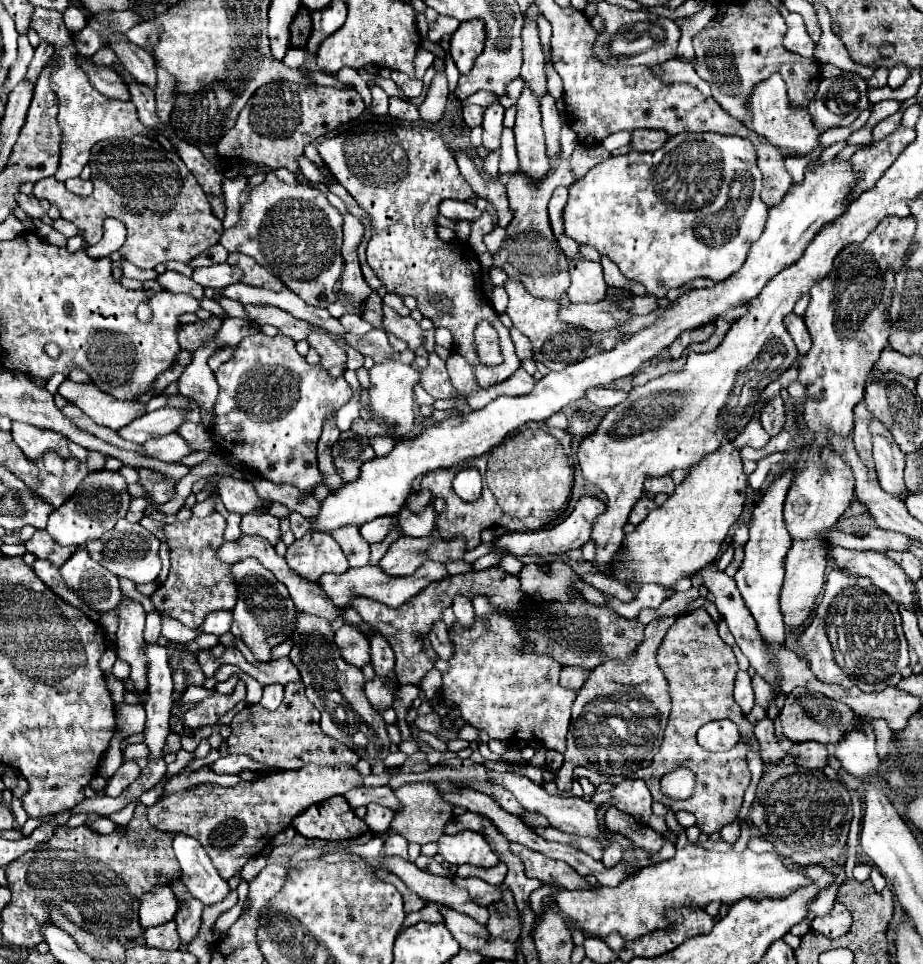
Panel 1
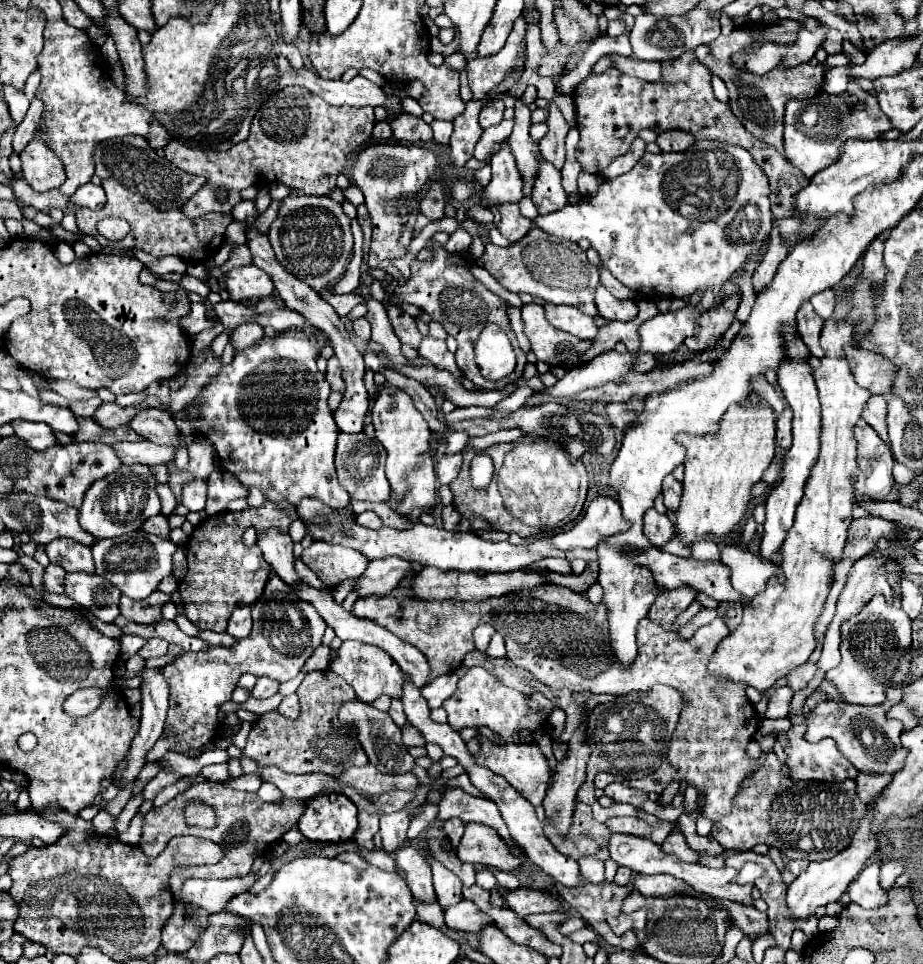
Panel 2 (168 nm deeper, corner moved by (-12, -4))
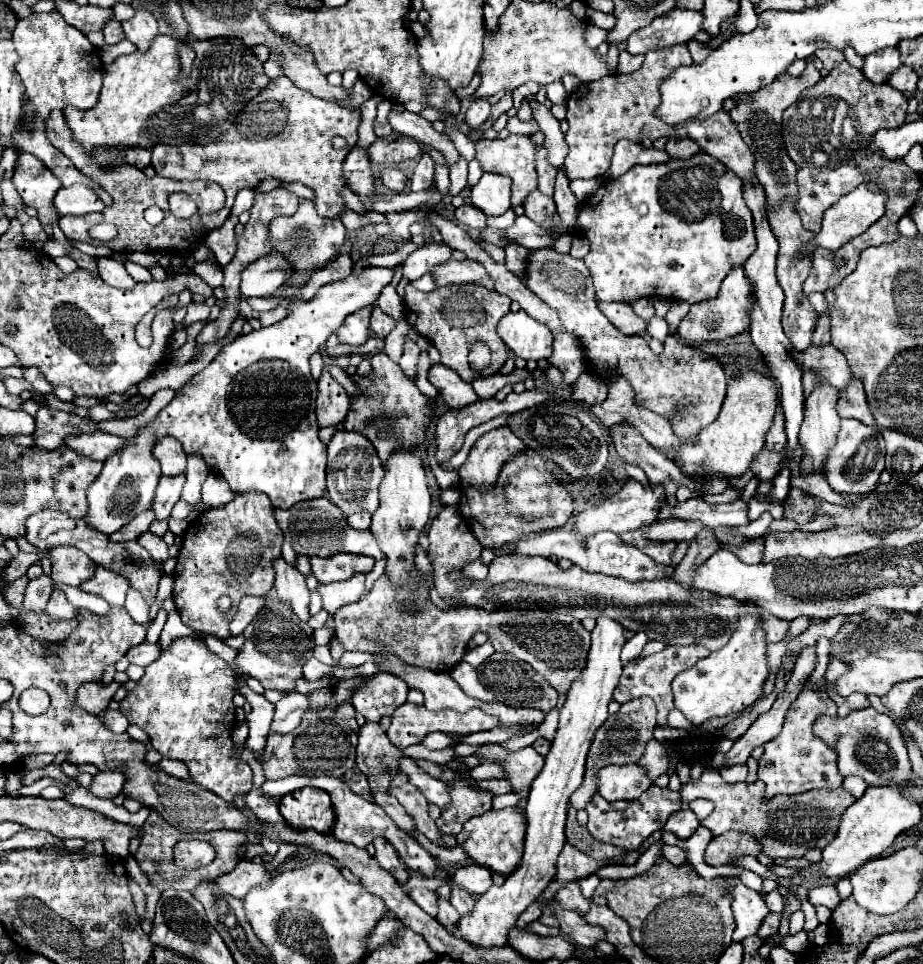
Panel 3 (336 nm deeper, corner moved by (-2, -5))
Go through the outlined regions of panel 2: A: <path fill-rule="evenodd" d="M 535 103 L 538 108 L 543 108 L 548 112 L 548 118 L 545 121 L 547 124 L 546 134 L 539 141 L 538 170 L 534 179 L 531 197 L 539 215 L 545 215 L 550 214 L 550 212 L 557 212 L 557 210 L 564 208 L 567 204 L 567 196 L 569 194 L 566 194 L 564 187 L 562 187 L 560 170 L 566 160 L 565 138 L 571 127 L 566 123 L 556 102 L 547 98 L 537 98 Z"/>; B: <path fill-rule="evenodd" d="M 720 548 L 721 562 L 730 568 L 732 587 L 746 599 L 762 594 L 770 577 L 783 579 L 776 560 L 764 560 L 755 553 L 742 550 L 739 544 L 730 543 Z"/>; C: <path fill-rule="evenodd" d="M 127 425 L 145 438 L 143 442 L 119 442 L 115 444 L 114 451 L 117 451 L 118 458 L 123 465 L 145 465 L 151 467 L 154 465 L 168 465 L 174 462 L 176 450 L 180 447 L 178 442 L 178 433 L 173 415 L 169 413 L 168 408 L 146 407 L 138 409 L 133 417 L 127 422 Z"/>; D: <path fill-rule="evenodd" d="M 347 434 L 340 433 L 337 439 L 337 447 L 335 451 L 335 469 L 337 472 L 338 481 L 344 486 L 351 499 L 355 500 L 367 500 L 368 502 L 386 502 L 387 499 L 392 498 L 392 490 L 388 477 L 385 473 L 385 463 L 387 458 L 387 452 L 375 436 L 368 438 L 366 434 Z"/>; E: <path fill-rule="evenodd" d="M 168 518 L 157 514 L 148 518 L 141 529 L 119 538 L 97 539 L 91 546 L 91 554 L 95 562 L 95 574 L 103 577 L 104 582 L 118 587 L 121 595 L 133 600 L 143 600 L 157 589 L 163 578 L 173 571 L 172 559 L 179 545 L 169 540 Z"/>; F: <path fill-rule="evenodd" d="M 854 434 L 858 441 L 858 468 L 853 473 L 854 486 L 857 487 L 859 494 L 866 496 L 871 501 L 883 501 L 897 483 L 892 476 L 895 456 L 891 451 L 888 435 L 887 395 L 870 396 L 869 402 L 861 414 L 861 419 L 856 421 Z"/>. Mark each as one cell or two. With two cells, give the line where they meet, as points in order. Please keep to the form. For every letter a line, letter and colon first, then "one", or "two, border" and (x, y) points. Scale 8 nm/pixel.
A: two, border (539, 153), (549, 161), (559, 170)
B: one
C: two, border (145, 440), (148, 439), (160, 444), (168, 443), (177, 448)
D: one
E: two, border (141, 529), (155, 534), (168, 540)
F: two, border (861, 419), (876, 432), (889, 446)

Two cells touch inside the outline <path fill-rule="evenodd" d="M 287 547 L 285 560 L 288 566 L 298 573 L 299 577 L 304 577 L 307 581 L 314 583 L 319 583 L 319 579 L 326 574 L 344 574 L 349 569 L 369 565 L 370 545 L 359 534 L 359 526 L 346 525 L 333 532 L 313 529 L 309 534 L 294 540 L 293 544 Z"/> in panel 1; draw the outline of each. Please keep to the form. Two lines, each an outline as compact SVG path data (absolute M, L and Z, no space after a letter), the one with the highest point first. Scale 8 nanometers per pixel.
M346 525L330 532L346 554L349 569L362 568L369 565L370 545L359 534L359 526Z
M316 531L287 546L285 560L299 577L319 583L326 574L344 574L349 570L346 554L330 532Z

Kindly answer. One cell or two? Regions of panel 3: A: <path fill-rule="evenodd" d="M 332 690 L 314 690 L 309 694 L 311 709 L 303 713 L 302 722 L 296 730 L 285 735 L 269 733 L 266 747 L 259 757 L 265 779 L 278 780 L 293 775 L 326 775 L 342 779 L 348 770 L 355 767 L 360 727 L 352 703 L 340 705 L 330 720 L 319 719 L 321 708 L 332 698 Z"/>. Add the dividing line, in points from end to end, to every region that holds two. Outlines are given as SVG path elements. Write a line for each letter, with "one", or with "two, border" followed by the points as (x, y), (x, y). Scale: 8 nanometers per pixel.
A: one

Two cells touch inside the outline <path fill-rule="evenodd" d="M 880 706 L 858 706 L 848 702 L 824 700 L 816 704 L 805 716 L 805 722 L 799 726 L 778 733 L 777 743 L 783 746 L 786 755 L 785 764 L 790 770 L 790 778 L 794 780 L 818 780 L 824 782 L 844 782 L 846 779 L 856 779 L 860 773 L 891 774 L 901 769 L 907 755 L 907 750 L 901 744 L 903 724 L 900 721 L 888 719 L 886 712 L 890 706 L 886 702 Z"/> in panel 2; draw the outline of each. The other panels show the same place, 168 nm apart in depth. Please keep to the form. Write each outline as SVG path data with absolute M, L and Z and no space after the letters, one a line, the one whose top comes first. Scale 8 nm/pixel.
M824 700L805 716L805 740L817 743L819 740L833 739L840 753L861 773L894 775L901 769L907 755L901 744L903 724L886 717L890 708L886 702L879 705L858 706L846 701Z
M805 725L791 726L791 728L778 733L777 743L783 746L786 755L785 764L790 770L790 778L794 780L818 780L824 782L844 782L846 779L856 779L861 772L840 753L835 740L823 739L817 743L805 740Z

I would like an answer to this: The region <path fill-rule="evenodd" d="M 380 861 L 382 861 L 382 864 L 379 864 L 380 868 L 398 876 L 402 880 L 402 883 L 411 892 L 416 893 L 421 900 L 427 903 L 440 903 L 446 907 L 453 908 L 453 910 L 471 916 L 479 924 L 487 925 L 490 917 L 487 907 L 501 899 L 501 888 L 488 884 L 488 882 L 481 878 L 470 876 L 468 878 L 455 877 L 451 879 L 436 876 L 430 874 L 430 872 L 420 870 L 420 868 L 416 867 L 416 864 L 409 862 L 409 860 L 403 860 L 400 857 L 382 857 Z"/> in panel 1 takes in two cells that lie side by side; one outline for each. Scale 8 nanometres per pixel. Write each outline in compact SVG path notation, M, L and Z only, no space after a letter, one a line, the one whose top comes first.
M382 857L380 861L380 868L398 876L421 900L427 903L440 903L471 916L479 924L487 925L490 917L488 908L475 903L466 889L455 885L453 879L424 872L417 868L416 864L400 857Z
M472 876L468 878L455 877L453 882L460 888L466 889L470 898L480 906L488 907L501 899L501 888L488 884L481 878Z

